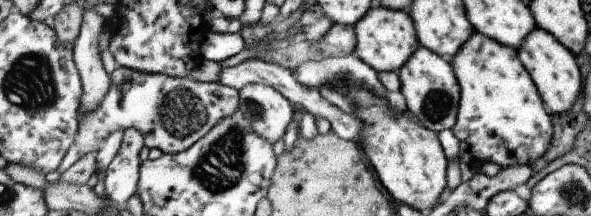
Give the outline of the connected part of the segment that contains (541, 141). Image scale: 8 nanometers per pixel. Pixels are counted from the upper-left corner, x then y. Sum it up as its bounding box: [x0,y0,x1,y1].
[448,31,553,168]

